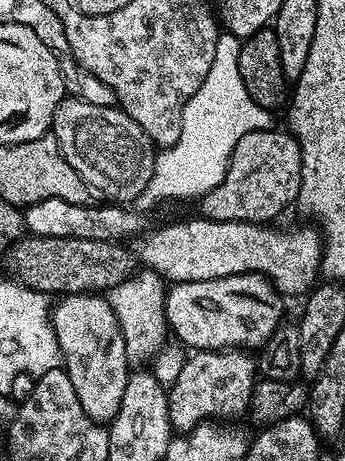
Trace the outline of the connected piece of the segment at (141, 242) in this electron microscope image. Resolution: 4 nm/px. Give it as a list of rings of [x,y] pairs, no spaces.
[[[203,215],[195,216],[190,221],[178,221],[162,229],[149,228],[143,235],[137,236],[134,252],[139,264],[168,283],[259,273],[268,278],[281,295],[304,295],[317,284],[321,276],[320,260],[324,258],[324,243],[319,228],[308,224],[301,229],[272,229],[276,227],[268,223],[212,221]]]

